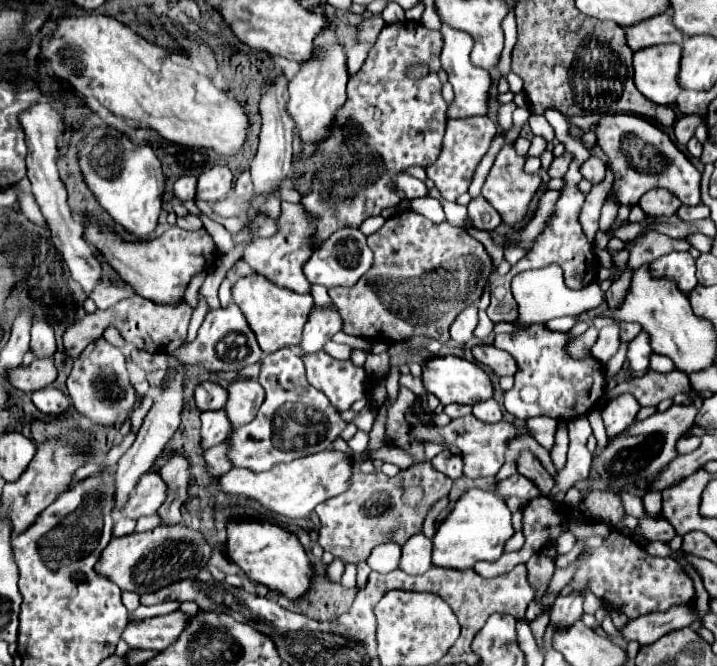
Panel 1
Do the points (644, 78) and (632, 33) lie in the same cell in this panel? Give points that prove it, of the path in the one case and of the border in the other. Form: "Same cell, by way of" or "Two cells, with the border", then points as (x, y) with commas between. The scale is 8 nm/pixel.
Two cells, with the border (634, 53), (636, 51), (642, 50), (643, 48), (647, 48), (647, 46), (667, 45), (668, 43), (682, 45)

